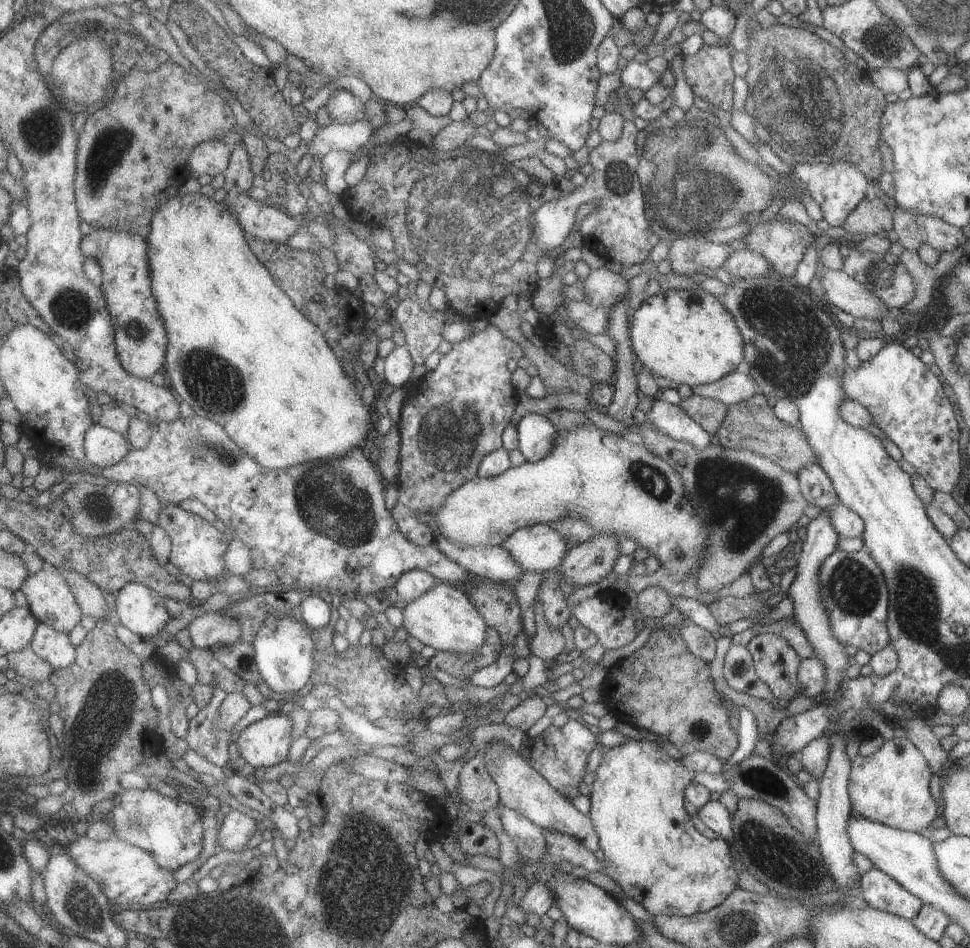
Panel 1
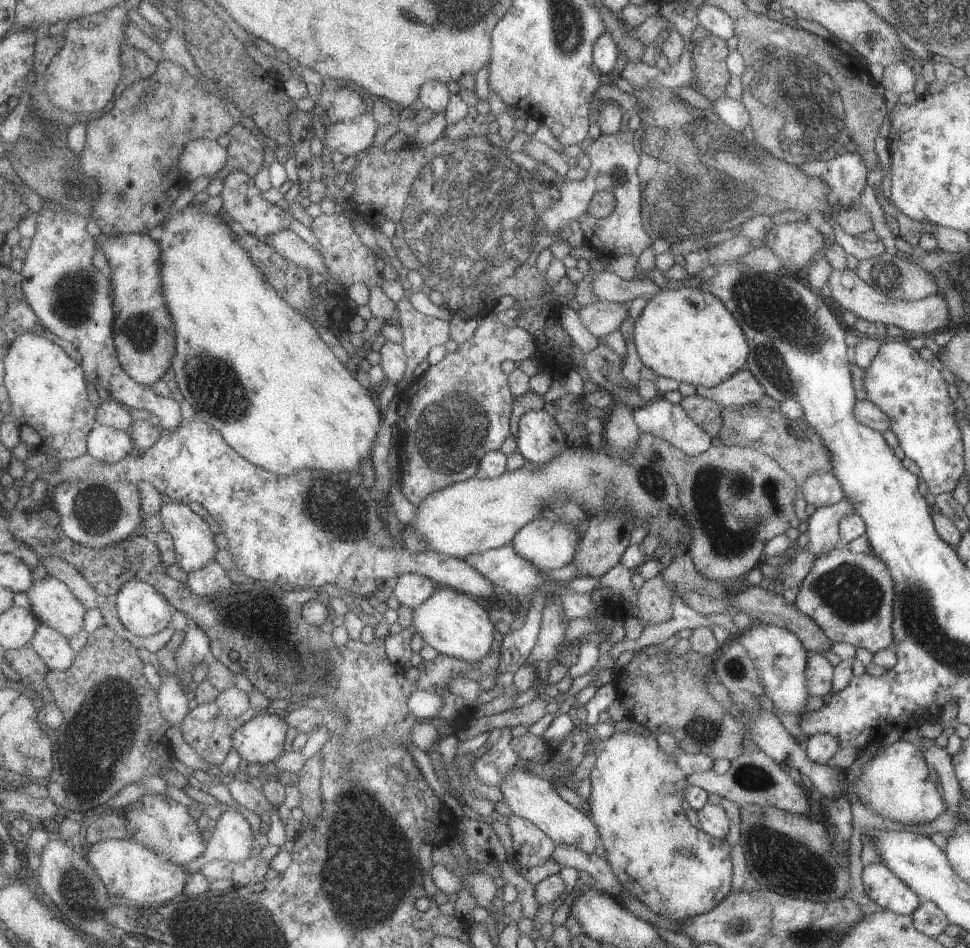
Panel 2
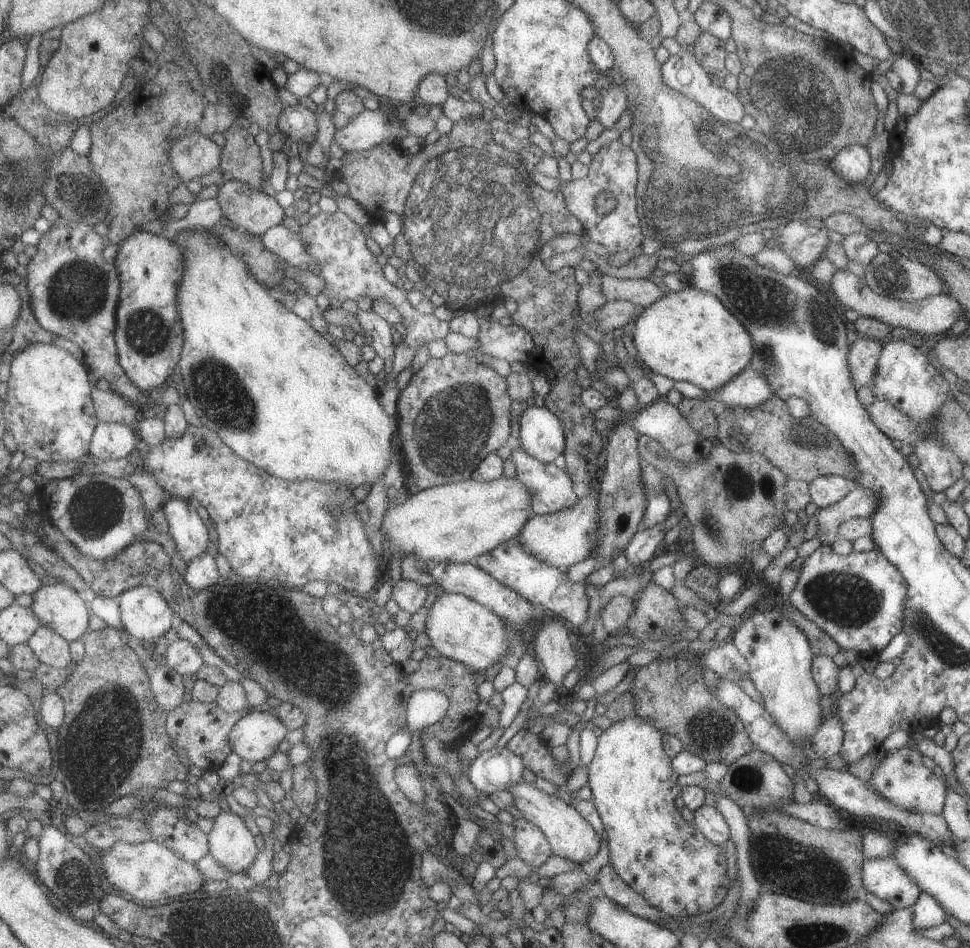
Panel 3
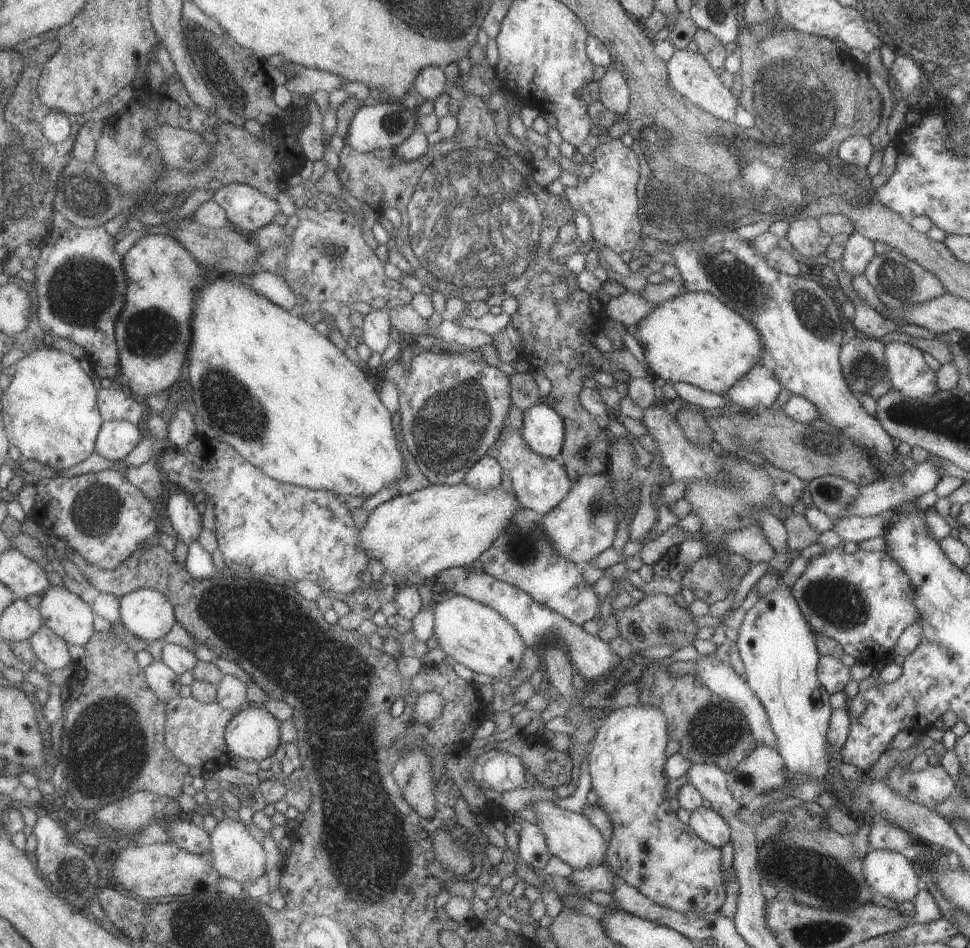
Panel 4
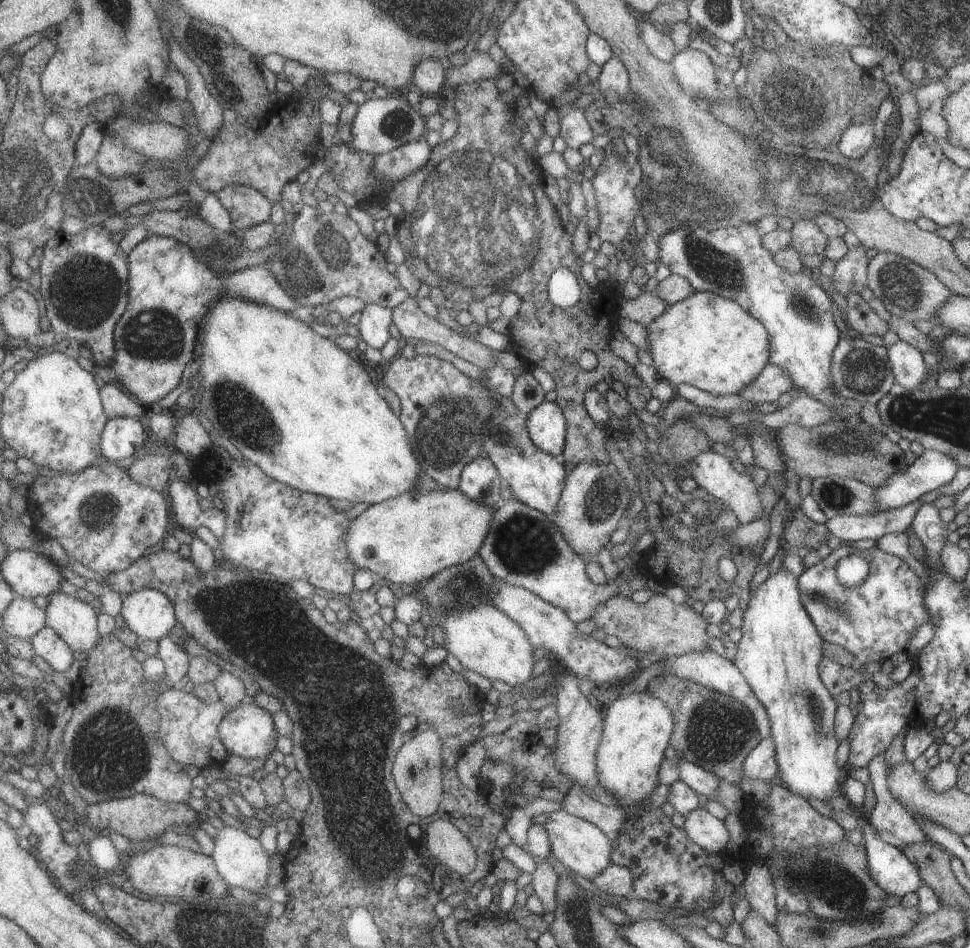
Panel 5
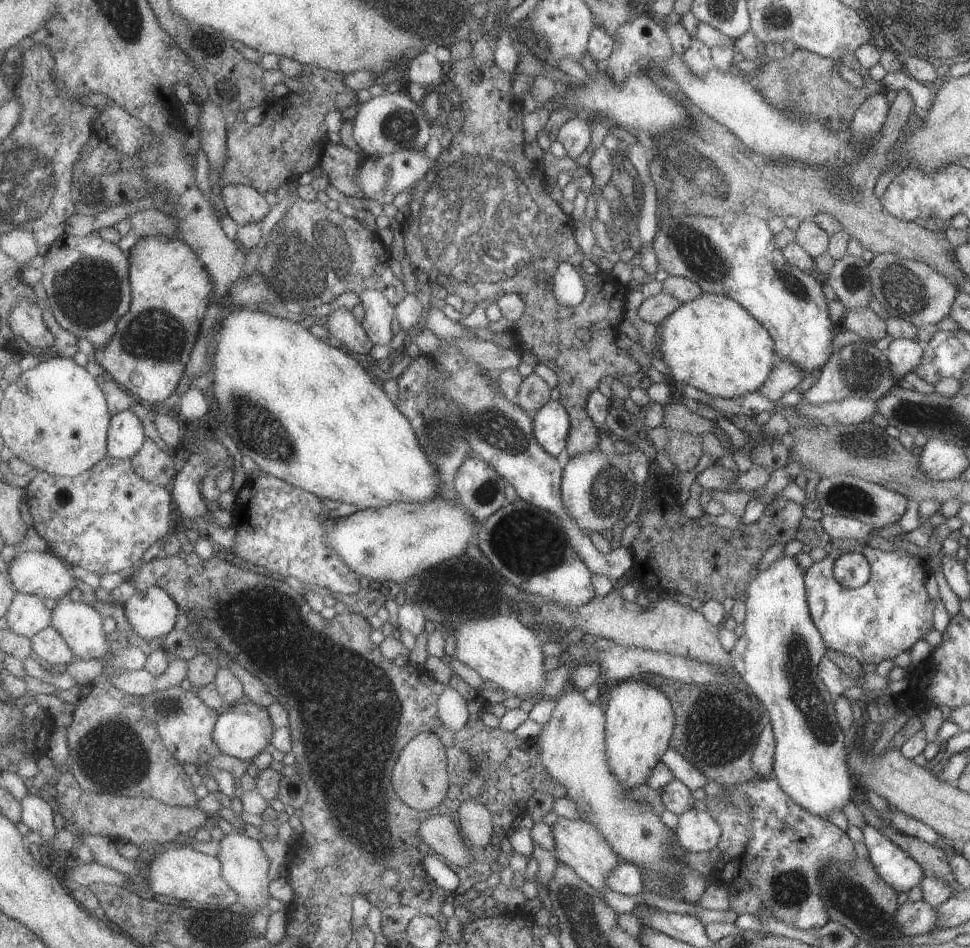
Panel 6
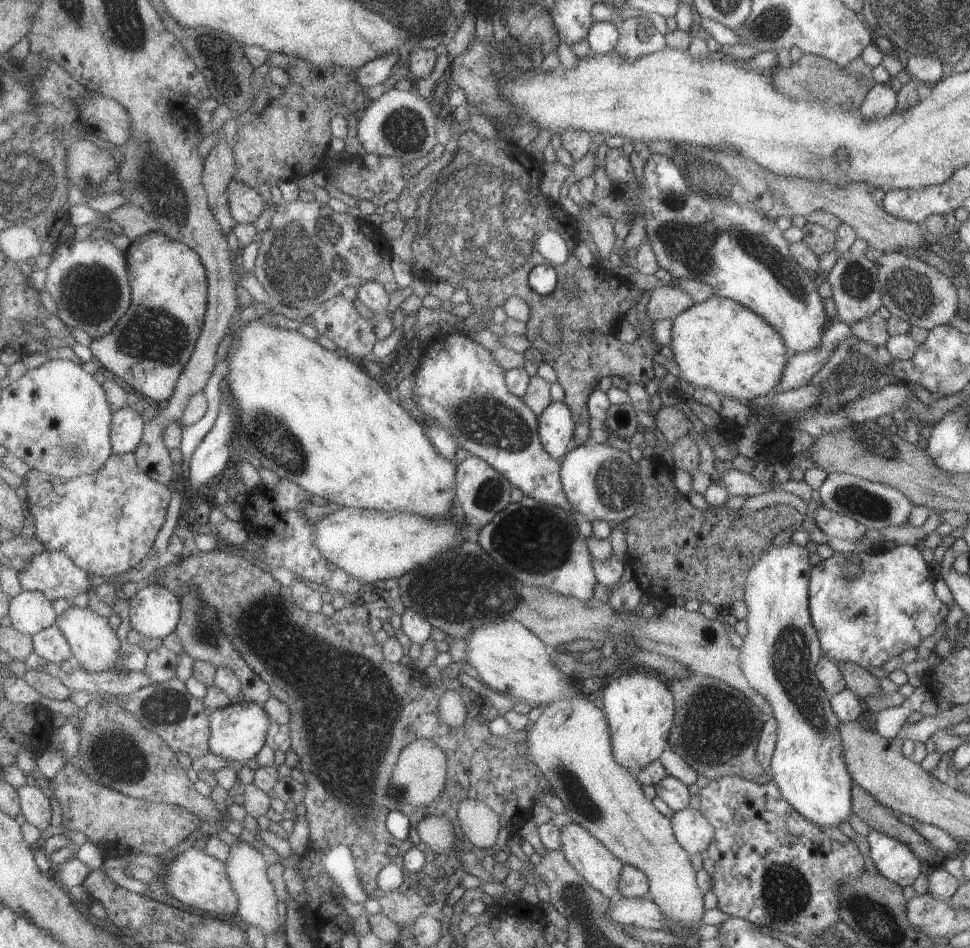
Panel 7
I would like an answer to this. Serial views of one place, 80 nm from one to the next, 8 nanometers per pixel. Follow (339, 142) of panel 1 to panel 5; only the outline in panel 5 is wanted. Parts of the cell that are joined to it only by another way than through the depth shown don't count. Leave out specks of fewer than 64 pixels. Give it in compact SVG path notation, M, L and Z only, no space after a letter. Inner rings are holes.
M386 96L382 99L371 98L364 102L355 117L352 146L367 154L382 155L393 149L417 140L418 136L426 134L424 117L419 113L417 106L411 106L401 96Z

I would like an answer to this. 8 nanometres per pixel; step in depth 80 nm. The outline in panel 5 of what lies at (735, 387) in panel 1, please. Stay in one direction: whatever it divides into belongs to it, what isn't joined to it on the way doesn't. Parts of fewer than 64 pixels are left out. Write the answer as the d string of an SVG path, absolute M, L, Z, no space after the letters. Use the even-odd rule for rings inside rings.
M767 363L754 376L749 384L743 385L738 394L742 399L754 403L755 405L763 404L763 402L773 402L777 400L783 392L793 387L789 380L788 374L783 372L778 366Z

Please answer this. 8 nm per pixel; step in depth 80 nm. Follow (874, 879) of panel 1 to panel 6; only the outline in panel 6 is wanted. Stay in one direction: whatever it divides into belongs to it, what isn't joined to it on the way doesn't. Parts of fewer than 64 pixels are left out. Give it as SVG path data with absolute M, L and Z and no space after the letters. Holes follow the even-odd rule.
M863 826L863 840L869 853L869 863L873 866L877 876L891 886L892 890L907 893L922 878L923 870L919 864L907 856L897 844L884 838L873 826Z

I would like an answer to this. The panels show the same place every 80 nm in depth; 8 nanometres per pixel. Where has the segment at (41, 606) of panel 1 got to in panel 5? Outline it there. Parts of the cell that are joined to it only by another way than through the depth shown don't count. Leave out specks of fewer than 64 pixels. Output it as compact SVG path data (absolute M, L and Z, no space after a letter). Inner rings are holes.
M57 591L50 596L48 606L45 608L48 614L48 626L53 627L74 651L89 654L100 642L101 634L98 627L99 610L91 604L79 600L75 595L70 596L65 592Z

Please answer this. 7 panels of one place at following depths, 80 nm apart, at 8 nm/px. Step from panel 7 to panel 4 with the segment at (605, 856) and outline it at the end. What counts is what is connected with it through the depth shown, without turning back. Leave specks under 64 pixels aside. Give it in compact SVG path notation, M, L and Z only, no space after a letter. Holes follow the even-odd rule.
M535 801L531 808L536 816L535 824L545 837L548 851L572 869L594 867L604 859L607 843L597 828L581 813L561 809L551 801Z

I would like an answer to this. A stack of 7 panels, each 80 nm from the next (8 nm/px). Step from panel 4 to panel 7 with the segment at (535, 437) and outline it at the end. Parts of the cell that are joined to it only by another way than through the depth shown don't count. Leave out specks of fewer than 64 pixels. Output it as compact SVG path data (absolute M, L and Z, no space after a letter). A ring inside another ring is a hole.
M550 402L541 415L537 416L537 433L541 447L553 460L560 461L568 452L573 430L569 408L563 402Z

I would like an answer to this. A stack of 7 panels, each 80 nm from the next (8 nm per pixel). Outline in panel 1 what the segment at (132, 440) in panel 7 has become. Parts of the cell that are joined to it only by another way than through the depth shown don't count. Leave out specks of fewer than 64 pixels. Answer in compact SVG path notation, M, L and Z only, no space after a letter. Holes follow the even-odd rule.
M99 423L89 427L85 448L88 460L101 469L119 464L133 449L126 435Z

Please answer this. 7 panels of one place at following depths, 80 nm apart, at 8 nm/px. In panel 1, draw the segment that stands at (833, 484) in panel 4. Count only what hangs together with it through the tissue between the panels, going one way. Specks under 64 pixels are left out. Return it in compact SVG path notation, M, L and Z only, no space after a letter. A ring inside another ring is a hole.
M816 462L804 464L795 476L798 478L801 494L807 504L813 504L823 510L838 501L832 482Z

